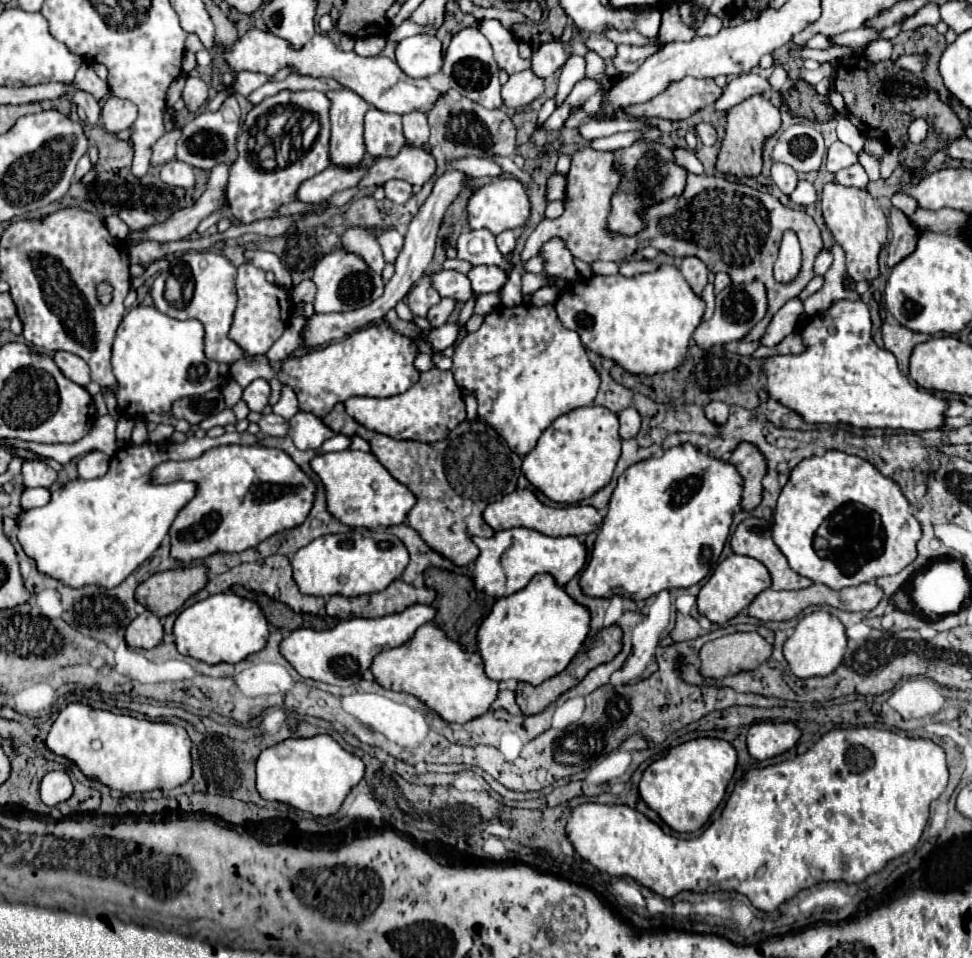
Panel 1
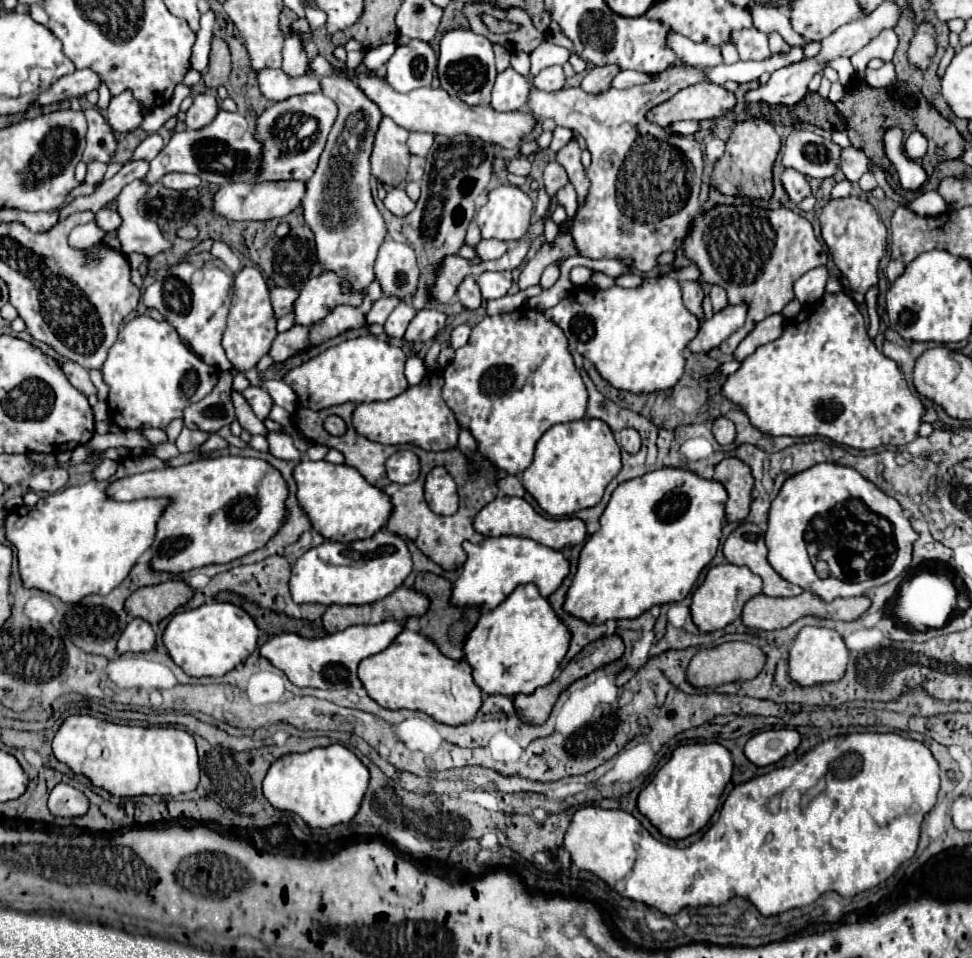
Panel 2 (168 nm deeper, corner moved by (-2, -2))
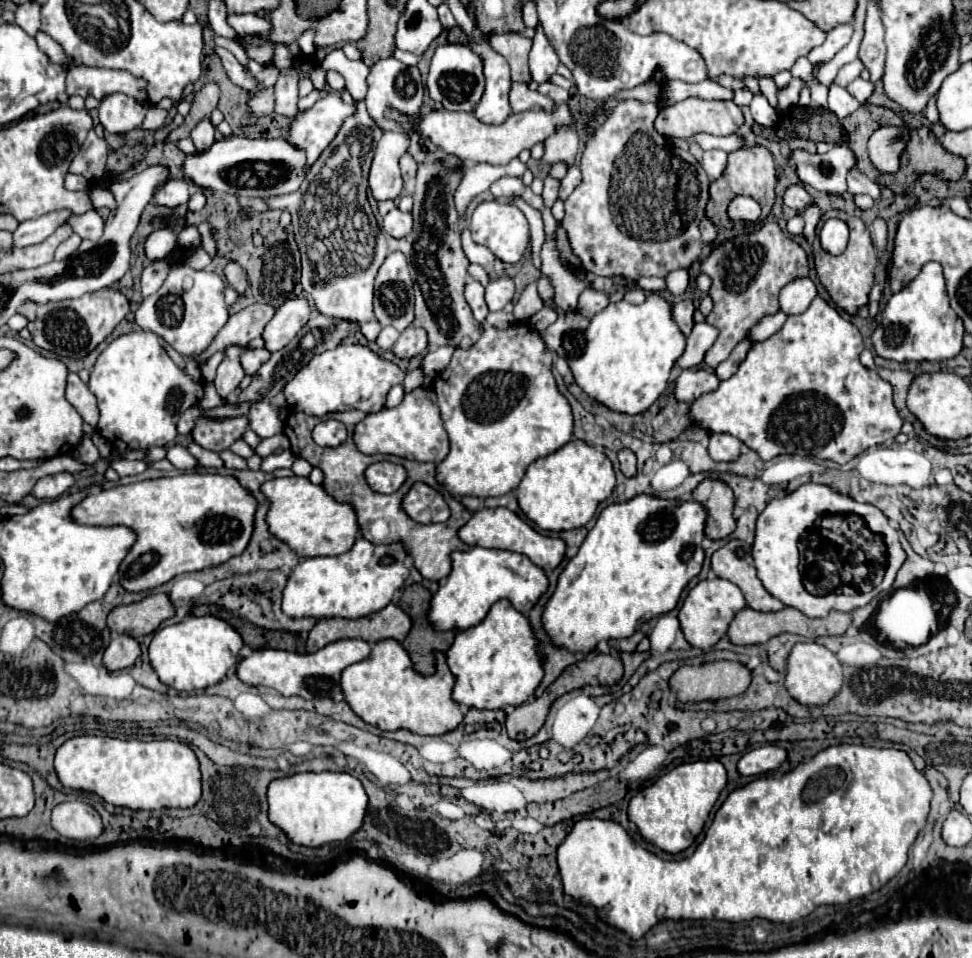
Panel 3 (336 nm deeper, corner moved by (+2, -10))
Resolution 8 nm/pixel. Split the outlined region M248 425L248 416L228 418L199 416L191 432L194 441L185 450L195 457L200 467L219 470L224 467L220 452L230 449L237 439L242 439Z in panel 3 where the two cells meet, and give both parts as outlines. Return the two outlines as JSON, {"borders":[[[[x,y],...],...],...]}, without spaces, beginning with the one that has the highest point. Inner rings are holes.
{"borders":[[[[202,415],[195,420],[191,436],[198,446],[220,453],[242,439],[248,425],[248,416],[212,418]]],[[[194,441],[191,442],[185,450],[188,451],[188,454],[195,457],[200,467],[215,468],[216,470],[224,467],[223,460],[220,458],[220,453],[198,446]]]]}

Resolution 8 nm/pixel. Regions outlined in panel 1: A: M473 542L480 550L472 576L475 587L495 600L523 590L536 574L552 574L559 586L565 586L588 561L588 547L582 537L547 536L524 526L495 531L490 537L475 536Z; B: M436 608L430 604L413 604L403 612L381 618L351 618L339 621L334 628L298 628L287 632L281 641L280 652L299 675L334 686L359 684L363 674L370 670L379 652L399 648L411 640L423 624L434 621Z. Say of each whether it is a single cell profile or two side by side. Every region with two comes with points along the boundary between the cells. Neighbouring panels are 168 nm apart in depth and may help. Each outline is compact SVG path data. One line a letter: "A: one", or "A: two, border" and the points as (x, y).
A: one
B: one

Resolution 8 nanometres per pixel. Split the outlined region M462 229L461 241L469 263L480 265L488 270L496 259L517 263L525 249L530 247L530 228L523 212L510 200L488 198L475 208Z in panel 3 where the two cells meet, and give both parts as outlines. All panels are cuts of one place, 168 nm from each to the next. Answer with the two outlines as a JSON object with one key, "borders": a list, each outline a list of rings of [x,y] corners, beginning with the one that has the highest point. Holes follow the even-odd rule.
{"borders":[[[[488,198],[475,208],[467,220],[468,231],[473,241],[479,245],[487,246],[496,259],[503,262],[517,263],[525,249],[530,247],[530,228],[523,212],[512,204],[510,200]]],[[[467,226],[461,231],[463,251],[465,251],[465,256],[467,256],[467,259],[469,259],[469,263],[480,265],[486,270],[490,269],[496,260],[493,252],[491,252],[487,246],[475,243],[472,236],[470,236],[470,231],[468,231]]]]}

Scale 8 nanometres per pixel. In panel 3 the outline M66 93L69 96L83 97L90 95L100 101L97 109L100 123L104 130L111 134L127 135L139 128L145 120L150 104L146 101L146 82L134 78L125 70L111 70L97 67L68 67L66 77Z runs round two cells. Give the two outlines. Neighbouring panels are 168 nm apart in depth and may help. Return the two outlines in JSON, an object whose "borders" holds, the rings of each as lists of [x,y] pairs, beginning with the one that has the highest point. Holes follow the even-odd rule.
{"borders":[[[[70,66],[66,77],[66,93],[84,99],[91,95],[99,101],[105,96],[122,93],[146,101],[146,82],[134,78],[125,70]]],[[[122,93],[111,94],[100,100],[96,117],[104,130],[124,136],[143,124],[149,108],[147,101],[137,100]]]]}

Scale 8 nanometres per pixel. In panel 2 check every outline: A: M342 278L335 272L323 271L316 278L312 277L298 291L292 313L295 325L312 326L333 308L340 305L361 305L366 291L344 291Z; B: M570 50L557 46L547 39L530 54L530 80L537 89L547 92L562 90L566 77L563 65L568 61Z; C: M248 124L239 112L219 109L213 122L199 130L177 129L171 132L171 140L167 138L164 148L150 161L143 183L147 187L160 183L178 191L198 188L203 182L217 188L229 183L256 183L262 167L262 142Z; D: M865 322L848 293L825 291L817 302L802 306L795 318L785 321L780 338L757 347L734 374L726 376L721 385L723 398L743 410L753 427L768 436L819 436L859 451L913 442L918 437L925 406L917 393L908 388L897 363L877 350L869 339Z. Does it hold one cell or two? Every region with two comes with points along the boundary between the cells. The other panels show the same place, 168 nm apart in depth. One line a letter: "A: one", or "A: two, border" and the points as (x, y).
A: one
B: two, border (562, 67), (559, 64), (544, 67), (531, 80)
C: two, border (203, 181), (194, 173), (172, 171), (167, 173), (160, 182)
D: one

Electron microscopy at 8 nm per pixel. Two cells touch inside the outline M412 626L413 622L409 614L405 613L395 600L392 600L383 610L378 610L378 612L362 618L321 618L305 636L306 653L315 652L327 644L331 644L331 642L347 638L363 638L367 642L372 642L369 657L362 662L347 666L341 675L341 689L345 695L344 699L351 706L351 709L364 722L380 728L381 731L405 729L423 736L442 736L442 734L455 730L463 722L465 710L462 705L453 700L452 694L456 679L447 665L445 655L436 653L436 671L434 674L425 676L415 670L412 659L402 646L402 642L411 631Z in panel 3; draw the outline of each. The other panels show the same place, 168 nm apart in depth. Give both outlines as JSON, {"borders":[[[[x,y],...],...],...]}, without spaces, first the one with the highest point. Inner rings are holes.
{"borders":[[[[392,600],[383,610],[378,610],[378,612],[362,618],[321,618],[318,619],[315,626],[313,626],[311,631],[305,636],[306,653],[315,652],[327,646],[327,644],[331,644],[331,642],[347,638],[363,638],[363,640],[372,643],[395,639],[399,643],[402,643],[405,637],[407,637],[407,634],[411,631],[412,626],[413,622],[409,614],[405,613],[395,600]]],[[[387,639],[372,643],[369,657],[343,670],[341,689],[355,714],[381,731],[405,729],[423,736],[442,736],[455,730],[464,719],[463,706],[452,696],[455,681],[442,653],[436,653],[435,673],[425,676],[415,670],[402,643]]]]}

